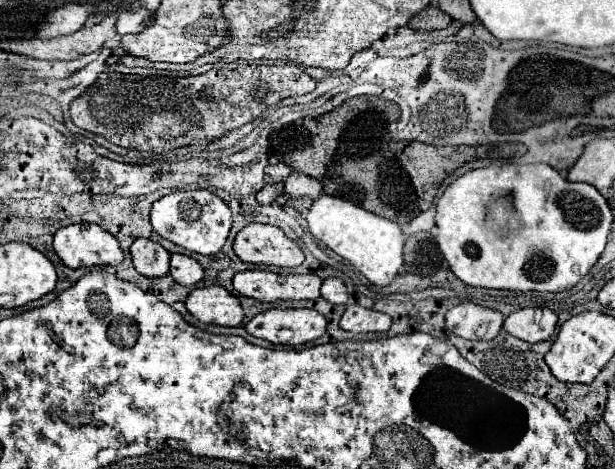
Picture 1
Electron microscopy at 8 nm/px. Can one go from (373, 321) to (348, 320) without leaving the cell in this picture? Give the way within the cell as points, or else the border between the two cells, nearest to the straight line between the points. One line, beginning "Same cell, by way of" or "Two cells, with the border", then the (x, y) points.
Same cell, by way of (352, 320)

